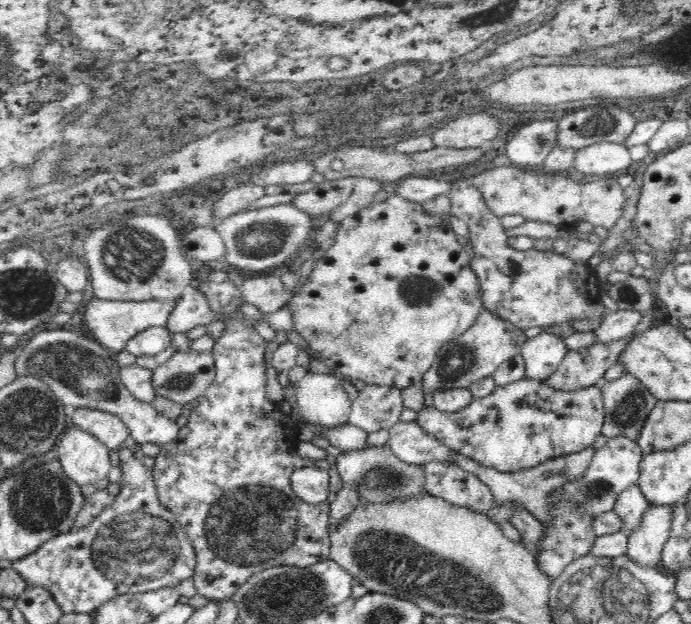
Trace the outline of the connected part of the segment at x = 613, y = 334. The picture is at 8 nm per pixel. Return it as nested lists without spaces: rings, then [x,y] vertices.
[[[618,309],[615,312],[608,312],[599,328],[593,331],[595,333],[594,344],[612,344],[612,342],[630,338],[642,317],[642,313],[638,310]]]

